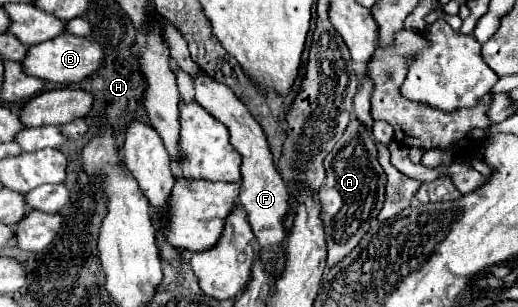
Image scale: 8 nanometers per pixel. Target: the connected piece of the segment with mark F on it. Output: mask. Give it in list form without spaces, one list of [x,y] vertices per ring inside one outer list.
[[[198,74],[192,78],[194,80],[194,100],[204,108],[210,110],[210,114],[220,120],[228,132],[230,132],[230,144],[242,154],[242,186],[240,186],[240,204],[244,206],[246,214],[248,214],[248,222],[252,226],[254,236],[260,242],[260,258],[266,264],[274,262],[274,272],[276,276],[280,274],[280,268],[284,262],[284,216],[290,210],[290,202],[288,202],[288,190],[286,190],[286,182],[282,180],[280,172],[274,168],[272,162],[272,154],[268,150],[268,142],[266,142],[266,134],[264,130],[258,126],[258,122],[252,118],[252,114],[246,110],[246,106],[234,96],[234,92],[210,78],[208,74]]]

